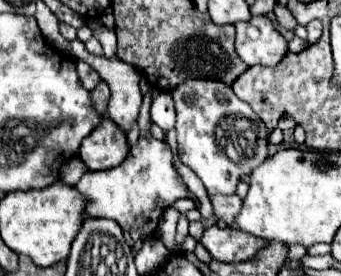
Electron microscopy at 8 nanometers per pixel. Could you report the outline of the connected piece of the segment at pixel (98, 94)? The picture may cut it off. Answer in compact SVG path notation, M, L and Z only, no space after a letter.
M100 81L100 85L96 85L96 89L92 91L92 103L94 103L94 107L96 107L98 113L106 113L108 99L110 99L108 83L106 81Z

